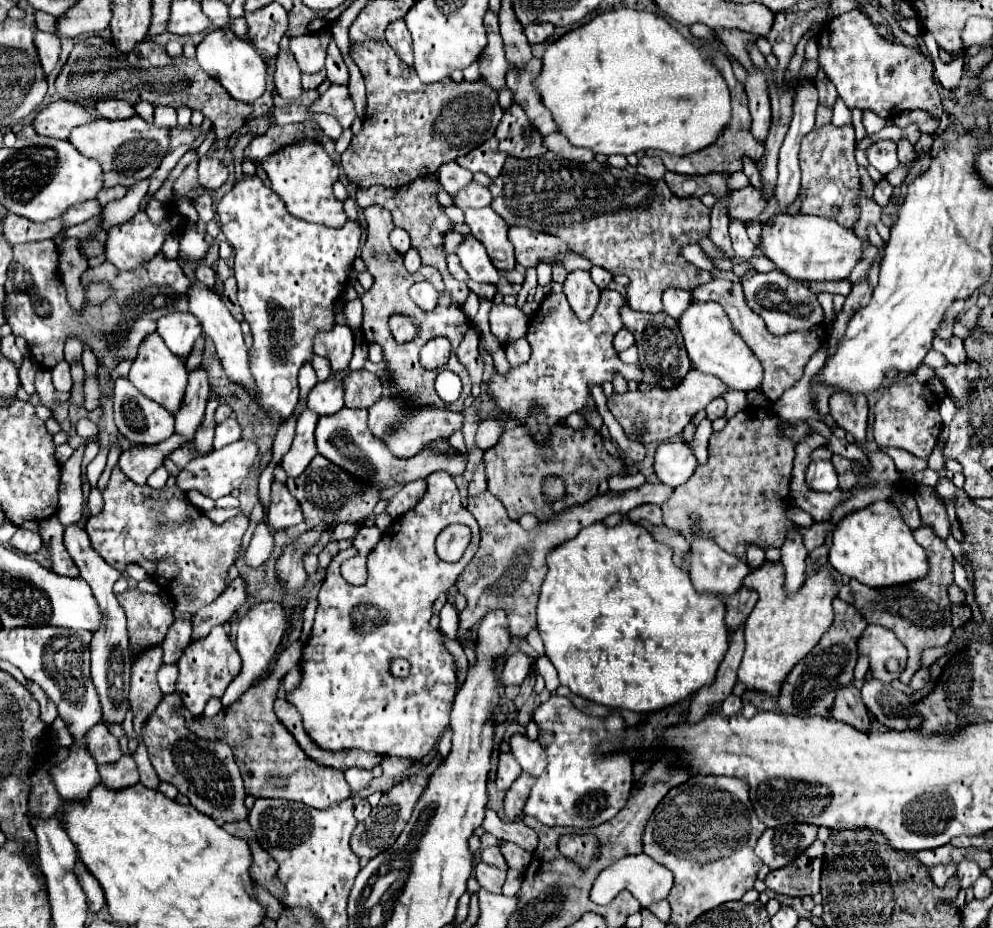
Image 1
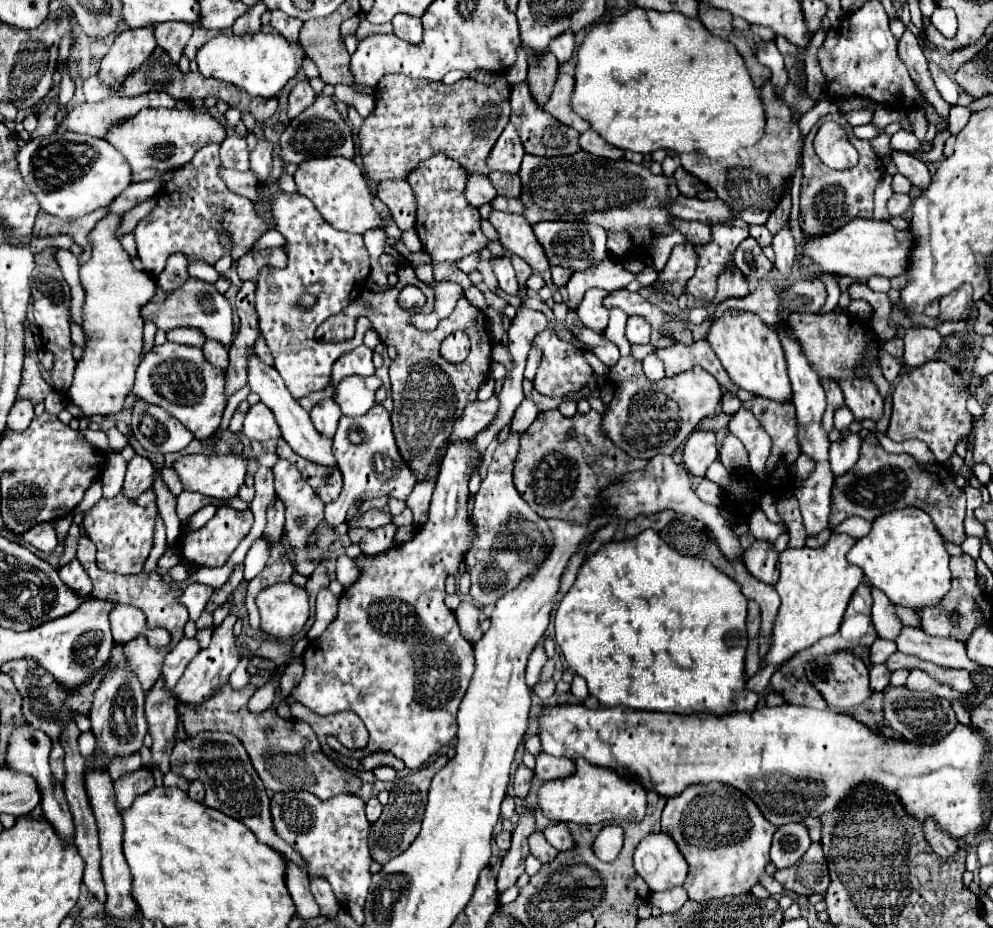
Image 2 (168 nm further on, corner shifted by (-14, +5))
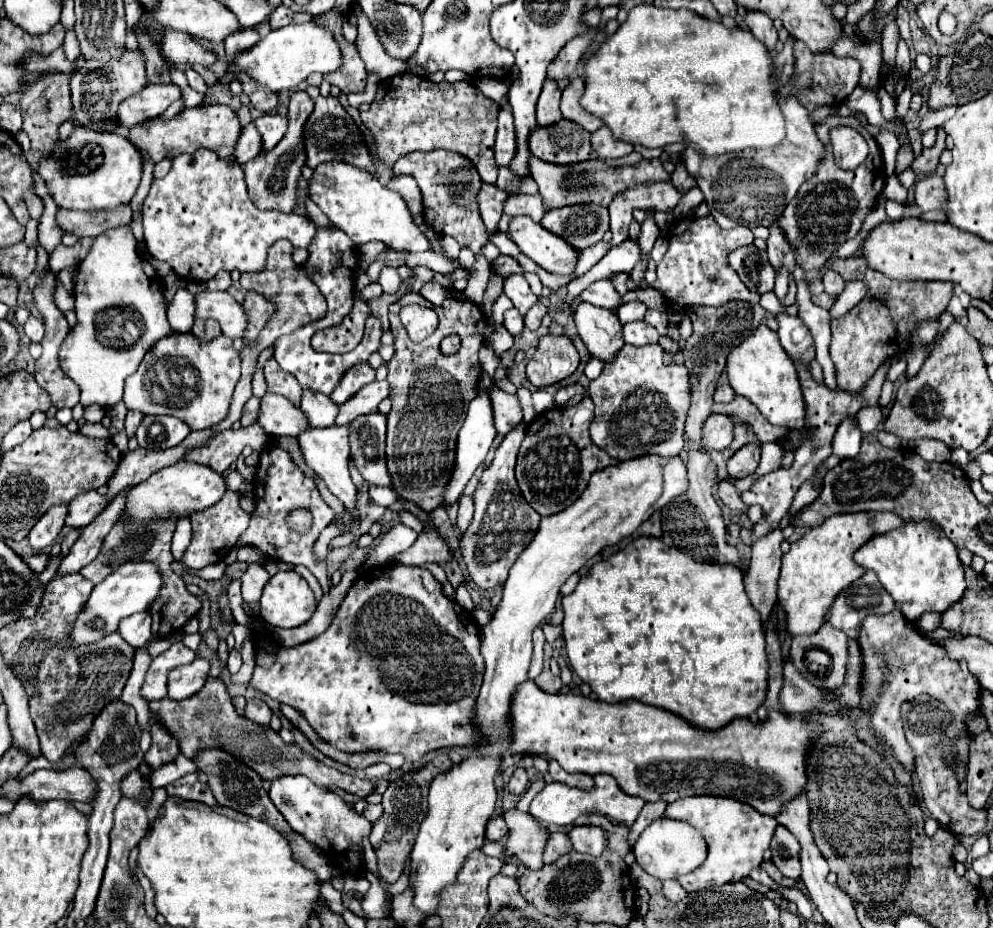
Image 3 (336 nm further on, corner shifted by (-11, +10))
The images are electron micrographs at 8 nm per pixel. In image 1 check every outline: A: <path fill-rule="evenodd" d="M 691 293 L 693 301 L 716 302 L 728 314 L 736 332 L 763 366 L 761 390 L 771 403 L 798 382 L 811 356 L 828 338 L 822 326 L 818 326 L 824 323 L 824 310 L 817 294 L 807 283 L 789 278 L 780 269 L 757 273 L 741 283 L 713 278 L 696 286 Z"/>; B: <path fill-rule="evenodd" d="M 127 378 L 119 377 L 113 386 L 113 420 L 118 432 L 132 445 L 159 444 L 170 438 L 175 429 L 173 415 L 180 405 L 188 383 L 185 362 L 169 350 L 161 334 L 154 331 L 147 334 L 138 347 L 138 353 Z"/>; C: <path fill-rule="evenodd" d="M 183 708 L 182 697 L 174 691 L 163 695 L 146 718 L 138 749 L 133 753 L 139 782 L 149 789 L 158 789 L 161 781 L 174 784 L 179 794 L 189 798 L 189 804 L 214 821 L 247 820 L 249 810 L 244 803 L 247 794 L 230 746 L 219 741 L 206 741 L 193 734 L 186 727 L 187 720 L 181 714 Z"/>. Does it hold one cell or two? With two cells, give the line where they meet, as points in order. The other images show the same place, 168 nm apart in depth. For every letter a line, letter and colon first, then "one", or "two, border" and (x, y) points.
A: two, border (741, 283), (746, 302), (773, 335), (779, 336), (817, 326)
B: two, border (128, 377), (127, 379), (139, 391), (148, 398), (157, 401), (172, 415)
C: two, border (140, 739), (152, 767), (161, 780)

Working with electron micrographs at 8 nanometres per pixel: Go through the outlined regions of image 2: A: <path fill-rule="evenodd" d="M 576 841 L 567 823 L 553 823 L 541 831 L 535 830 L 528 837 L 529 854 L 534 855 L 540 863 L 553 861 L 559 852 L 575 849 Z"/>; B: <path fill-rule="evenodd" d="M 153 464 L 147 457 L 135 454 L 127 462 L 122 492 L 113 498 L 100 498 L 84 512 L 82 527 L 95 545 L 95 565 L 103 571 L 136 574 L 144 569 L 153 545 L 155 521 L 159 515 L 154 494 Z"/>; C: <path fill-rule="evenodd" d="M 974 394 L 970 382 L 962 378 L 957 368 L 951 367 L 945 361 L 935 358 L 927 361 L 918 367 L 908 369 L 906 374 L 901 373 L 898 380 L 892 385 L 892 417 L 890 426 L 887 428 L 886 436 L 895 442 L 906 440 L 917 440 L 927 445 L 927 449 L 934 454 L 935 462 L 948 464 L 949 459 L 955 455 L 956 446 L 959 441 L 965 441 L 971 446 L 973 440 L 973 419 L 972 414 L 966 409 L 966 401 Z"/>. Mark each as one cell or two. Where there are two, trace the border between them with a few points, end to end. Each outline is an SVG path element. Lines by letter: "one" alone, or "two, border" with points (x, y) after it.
A: two, border (543, 832), (542, 835), (558, 852)
B: two, border (151, 488), (146, 489), (133, 500), (121, 493)
C: one

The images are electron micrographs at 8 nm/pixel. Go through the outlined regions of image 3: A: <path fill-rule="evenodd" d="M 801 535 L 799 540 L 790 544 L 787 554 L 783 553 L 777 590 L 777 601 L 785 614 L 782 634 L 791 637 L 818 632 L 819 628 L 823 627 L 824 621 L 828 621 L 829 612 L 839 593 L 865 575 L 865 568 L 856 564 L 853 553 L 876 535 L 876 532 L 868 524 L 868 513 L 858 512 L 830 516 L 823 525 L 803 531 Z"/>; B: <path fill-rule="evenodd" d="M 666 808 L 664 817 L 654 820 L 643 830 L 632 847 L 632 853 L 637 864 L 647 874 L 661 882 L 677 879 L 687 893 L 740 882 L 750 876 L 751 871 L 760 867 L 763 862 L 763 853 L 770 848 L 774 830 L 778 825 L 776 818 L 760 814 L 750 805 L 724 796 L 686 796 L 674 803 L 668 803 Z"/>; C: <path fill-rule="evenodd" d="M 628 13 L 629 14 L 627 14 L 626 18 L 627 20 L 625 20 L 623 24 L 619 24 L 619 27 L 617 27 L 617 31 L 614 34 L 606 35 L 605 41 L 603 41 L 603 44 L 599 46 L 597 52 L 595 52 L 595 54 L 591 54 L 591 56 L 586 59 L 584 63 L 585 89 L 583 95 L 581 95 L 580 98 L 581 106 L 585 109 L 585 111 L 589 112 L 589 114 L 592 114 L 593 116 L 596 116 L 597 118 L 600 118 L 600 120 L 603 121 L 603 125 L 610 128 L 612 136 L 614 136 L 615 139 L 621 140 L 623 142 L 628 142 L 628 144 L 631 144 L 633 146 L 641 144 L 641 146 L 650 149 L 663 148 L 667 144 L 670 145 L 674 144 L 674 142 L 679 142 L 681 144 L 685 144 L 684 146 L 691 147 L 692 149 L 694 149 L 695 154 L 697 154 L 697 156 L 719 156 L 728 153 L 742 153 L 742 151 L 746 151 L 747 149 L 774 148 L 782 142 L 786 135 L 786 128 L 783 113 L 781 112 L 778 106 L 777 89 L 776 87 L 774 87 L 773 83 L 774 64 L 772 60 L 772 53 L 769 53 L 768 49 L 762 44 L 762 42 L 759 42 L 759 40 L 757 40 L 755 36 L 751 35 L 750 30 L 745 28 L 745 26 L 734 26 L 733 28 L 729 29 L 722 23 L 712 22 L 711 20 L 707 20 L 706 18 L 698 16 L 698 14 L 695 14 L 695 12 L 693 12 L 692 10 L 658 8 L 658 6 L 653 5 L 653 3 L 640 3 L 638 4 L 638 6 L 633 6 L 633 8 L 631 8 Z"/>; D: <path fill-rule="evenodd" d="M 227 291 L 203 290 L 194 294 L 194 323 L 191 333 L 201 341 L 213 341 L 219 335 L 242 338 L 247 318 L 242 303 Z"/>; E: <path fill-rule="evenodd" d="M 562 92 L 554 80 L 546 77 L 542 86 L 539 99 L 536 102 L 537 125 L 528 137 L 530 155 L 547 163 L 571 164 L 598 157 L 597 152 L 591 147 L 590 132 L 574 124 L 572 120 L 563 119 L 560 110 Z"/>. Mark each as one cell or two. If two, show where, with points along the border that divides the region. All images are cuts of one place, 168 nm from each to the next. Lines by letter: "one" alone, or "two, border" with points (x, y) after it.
A: one
B: two, border (664, 817), (689, 823), (700, 834), (706, 846), (704, 860), (691, 871), (676, 878)
C: one
D: two, border (194, 321), (212, 318), (219, 324), (222, 334)
E: two, border (562, 119), (545, 126), (537, 125)

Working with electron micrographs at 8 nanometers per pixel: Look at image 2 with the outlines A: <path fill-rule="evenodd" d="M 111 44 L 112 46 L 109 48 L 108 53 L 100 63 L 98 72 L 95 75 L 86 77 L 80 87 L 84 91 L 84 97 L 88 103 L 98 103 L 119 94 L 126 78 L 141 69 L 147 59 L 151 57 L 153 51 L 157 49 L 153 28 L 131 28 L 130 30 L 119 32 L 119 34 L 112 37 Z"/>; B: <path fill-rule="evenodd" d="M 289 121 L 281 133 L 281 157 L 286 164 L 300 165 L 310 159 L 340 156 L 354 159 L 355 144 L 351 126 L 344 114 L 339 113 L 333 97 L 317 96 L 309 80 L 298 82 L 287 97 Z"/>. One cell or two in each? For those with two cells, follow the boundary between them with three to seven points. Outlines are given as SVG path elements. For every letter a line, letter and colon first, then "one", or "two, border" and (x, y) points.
A: two, border (96, 74), (97, 78), (115, 93)
B: two, border (316, 95), (308, 108), (305, 108), (289, 120)

